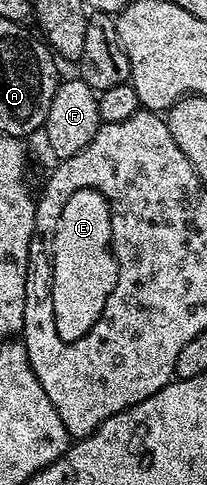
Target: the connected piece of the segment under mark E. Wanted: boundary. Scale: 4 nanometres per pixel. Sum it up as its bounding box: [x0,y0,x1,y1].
[52,190,115,339]

